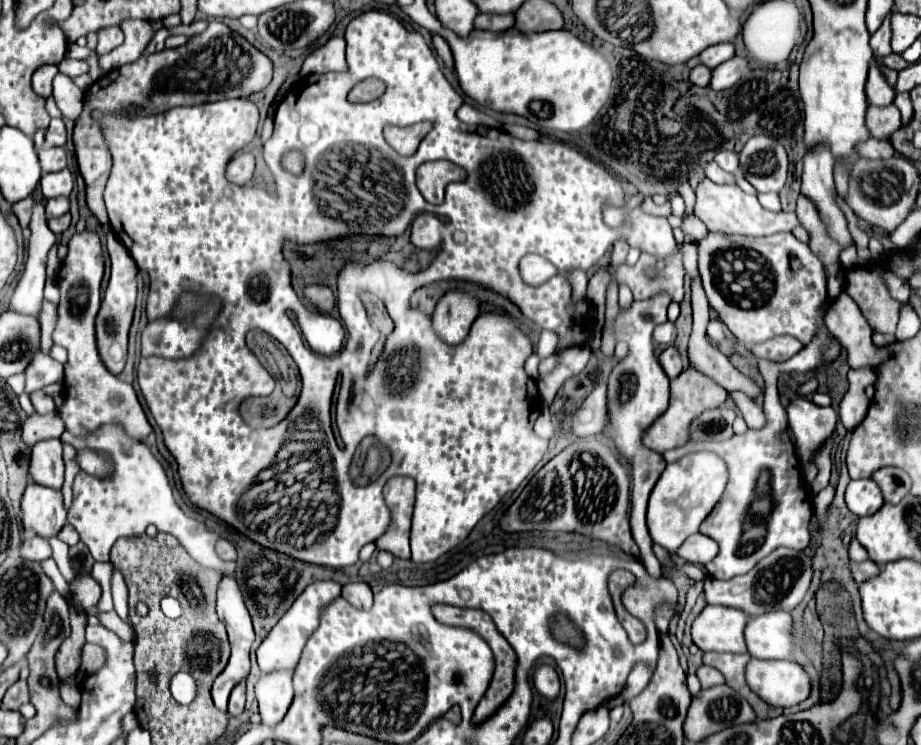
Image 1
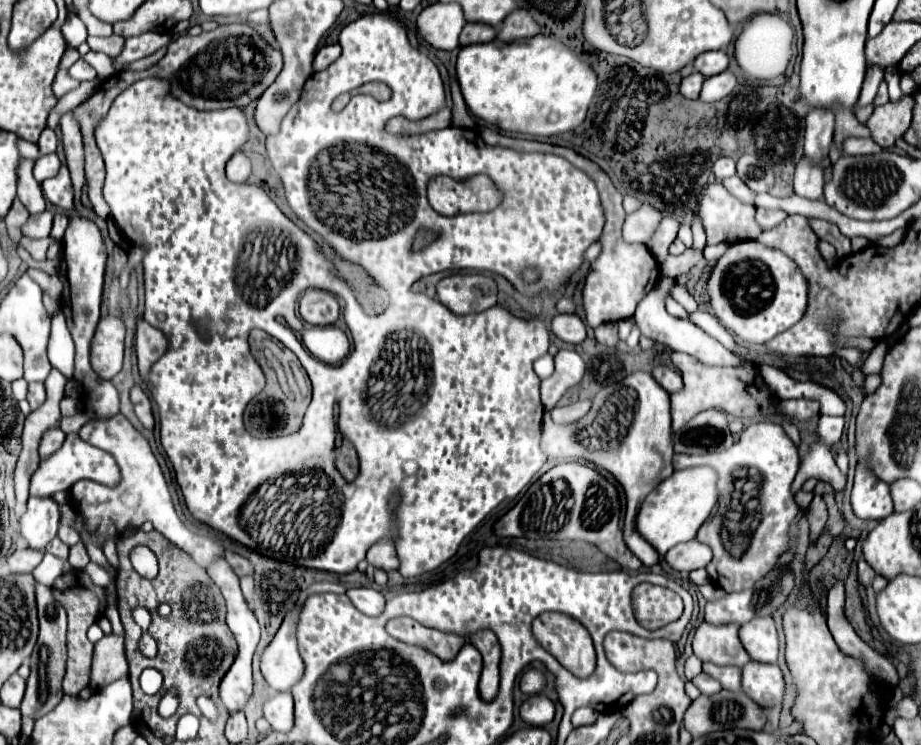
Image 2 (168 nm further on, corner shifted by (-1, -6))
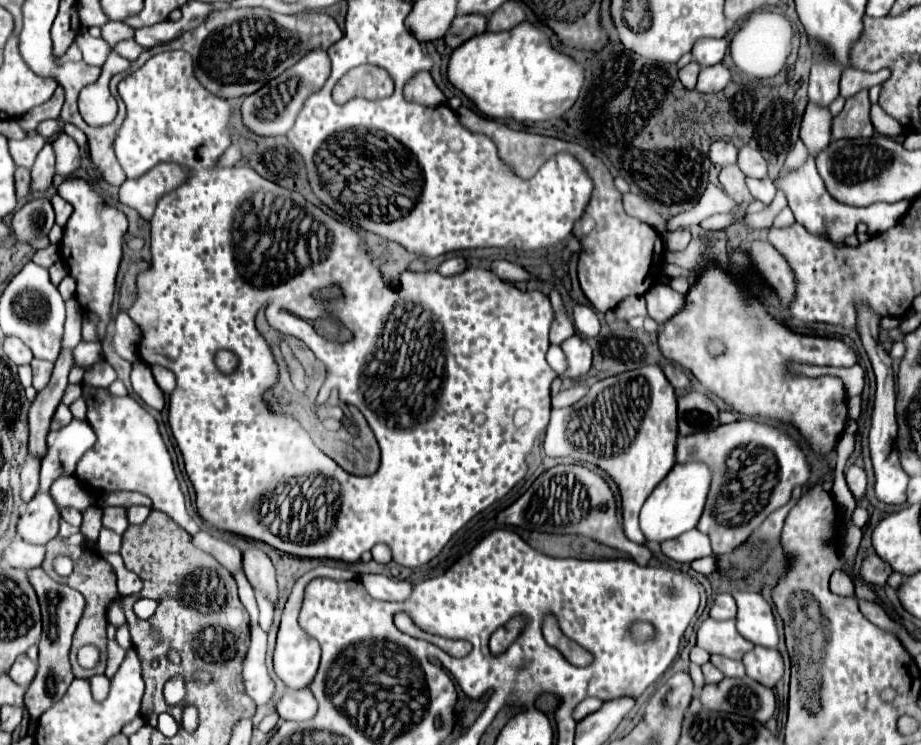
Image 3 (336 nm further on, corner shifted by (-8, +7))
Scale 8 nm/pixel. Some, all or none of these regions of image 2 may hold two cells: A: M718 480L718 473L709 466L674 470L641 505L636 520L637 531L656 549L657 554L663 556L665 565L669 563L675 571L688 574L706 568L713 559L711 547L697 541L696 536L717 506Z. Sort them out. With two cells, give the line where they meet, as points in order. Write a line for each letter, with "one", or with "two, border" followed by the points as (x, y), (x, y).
A: two, border (695, 538), (676, 544), (663, 556)

